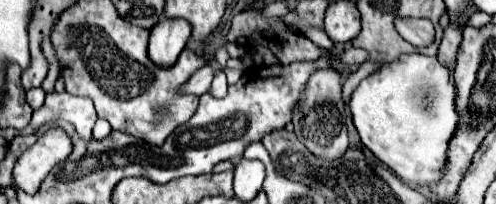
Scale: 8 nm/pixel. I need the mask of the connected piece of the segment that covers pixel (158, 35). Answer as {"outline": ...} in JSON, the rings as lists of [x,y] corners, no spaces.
{"outline":[[[161,19],[161,23],[151,29],[149,37],[149,59],[159,67],[171,67],[191,35],[191,25],[183,19]]]}

